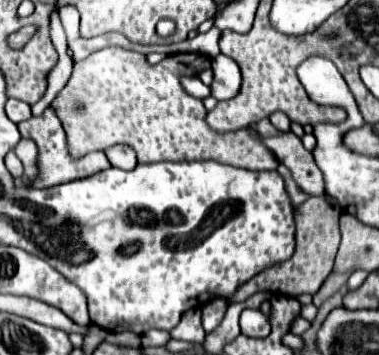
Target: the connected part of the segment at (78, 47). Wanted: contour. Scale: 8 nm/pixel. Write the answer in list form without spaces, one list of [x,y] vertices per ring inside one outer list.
[[[72,17],[70,21],[62,23],[64,29],[66,29],[66,35],[68,35],[68,47],[70,51],[74,53],[72,59],[74,61],[80,61],[80,59],[86,59],[90,53],[94,51],[100,51],[104,47],[110,47],[110,45],[118,45],[118,47],[124,47],[124,49],[134,49],[134,51],[142,51],[142,53],[150,53],[152,47],[146,47],[146,45],[136,45],[132,41],[128,41],[122,33],[110,33],[110,35],[102,35],[102,37],[96,37],[96,39],[82,39],[78,35],[78,25],[76,25],[76,19]]]

